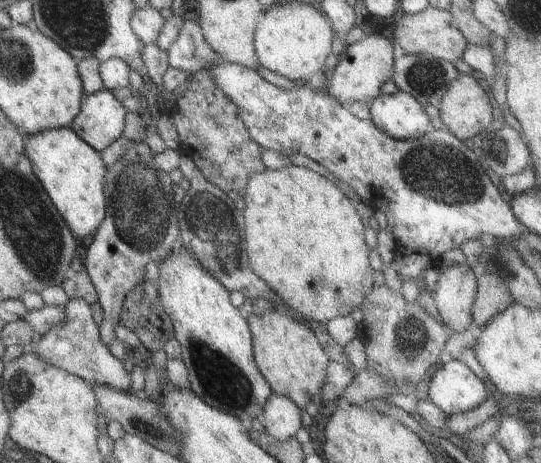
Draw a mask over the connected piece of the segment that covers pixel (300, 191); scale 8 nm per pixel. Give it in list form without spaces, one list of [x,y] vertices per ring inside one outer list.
[[[289,165],[279,168],[279,170],[267,169],[257,174],[251,174],[245,186],[245,210],[242,212],[245,226],[245,246],[248,261],[251,270],[259,277],[269,288],[271,288],[280,299],[288,304],[292,310],[305,316],[315,322],[326,324],[329,319],[343,317],[353,312],[355,308],[365,300],[365,296],[369,294],[369,290],[373,286],[374,269],[369,264],[370,248],[365,244],[365,227],[363,225],[363,217],[359,215],[354,202],[347,197],[333,182],[325,176],[313,171],[307,167]]]

